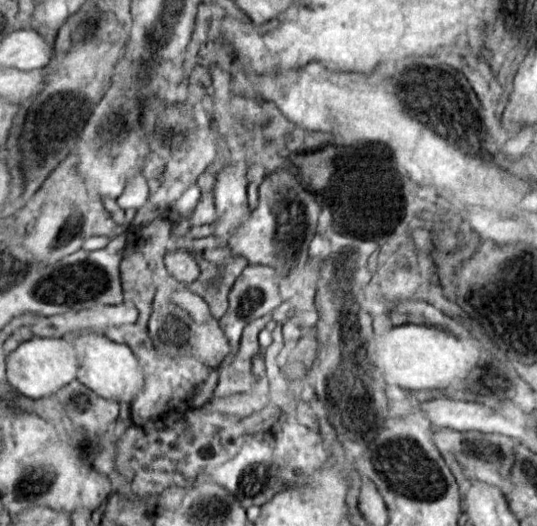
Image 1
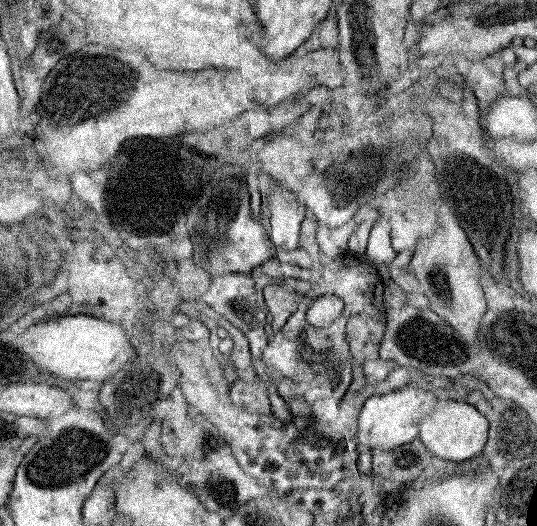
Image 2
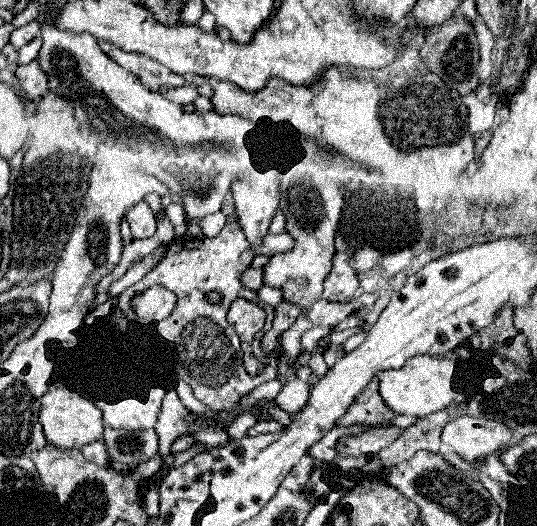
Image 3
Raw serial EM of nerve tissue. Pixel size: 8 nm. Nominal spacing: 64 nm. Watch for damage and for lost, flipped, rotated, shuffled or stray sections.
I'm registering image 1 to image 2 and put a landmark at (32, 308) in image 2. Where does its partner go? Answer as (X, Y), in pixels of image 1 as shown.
(462, 324)

